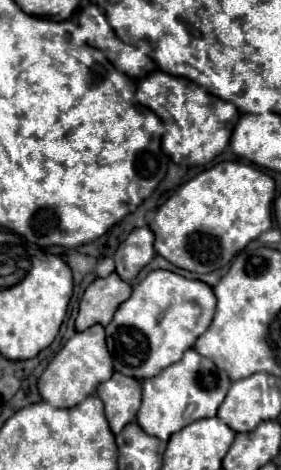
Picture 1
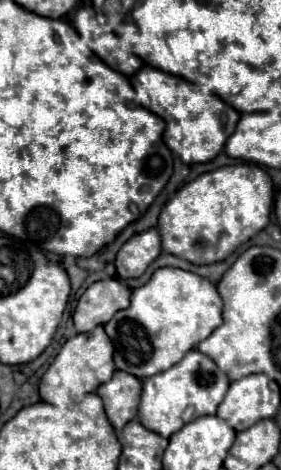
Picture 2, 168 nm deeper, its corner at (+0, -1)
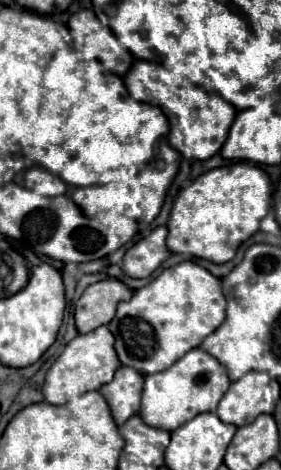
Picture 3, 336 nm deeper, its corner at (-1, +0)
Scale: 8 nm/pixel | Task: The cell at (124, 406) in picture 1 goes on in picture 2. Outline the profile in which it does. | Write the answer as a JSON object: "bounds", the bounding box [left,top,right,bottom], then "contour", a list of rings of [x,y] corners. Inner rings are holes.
{"bounds":[98,371,140,431],"contour":[[[116,371],[108,383],[98,387],[98,395],[104,401],[106,415],[116,431],[120,431],[130,419],[136,417],[140,391],[140,379],[126,371]]]}

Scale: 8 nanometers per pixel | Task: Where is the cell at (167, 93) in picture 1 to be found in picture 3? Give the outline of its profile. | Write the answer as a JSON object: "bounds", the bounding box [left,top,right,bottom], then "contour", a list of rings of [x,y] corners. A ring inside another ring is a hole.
{"bounds":[125,70,237,160],"contour":[[[133,70],[125,78],[125,82],[137,100],[151,102],[163,110],[163,114],[169,118],[169,126],[171,126],[169,142],[187,160],[207,160],[221,150],[223,142],[227,140],[229,128],[231,128],[231,122],[235,120],[237,110],[229,102],[225,102],[219,94],[207,92],[193,84],[171,86],[157,78],[145,76],[145,74],[133,74]]]}

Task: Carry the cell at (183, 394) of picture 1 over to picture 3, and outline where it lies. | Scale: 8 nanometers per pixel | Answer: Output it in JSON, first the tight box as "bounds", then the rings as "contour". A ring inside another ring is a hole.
{"bounds":[139,348,231,432],"contour":[[[193,348],[183,358],[179,358],[171,368],[159,374],[145,376],[139,416],[149,426],[173,432],[201,412],[215,412],[229,384],[231,380],[227,376],[227,370],[205,350]]]}

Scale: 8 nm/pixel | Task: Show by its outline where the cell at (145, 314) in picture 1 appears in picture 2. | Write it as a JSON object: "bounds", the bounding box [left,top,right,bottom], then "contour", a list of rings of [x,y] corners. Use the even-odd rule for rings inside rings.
{"bounds":[104,267,222,379],"contour":[[[162,267],[146,285],[132,291],[130,307],[118,311],[104,329],[114,343],[116,367],[144,379],[176,365],[220,325],[222,299],[216,285],[192,271]]]}

